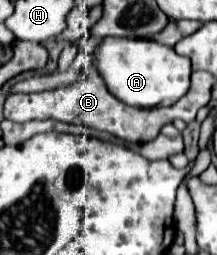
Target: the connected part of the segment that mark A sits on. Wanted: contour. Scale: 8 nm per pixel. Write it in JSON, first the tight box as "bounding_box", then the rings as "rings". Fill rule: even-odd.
{"bounding_box":[94,38,192,108],"rings":[[[102,38],[94,50],[94,66],[116,98],[138,108],[174,104],[186,94],[192,74],[190,58],[176,54],[170,46],[146,38]]]}

